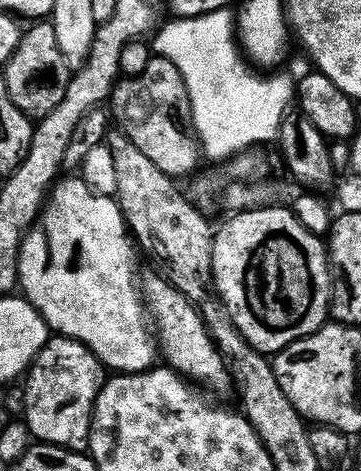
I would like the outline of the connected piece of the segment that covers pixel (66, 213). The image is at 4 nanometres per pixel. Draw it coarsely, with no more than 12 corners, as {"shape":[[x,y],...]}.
{"shape":[[57,178],[18,283],[53,328],[153,366],[125,212]]}

